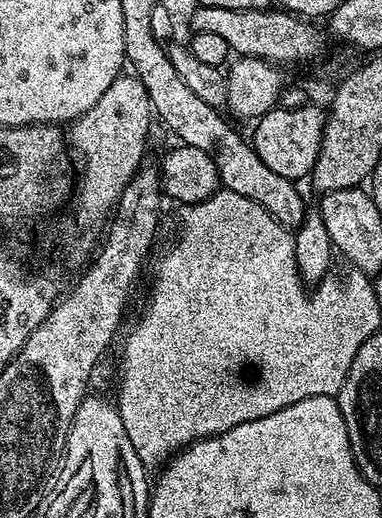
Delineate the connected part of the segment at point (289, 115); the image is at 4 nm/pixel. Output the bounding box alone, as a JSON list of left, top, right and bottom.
[251,105,326,181]

